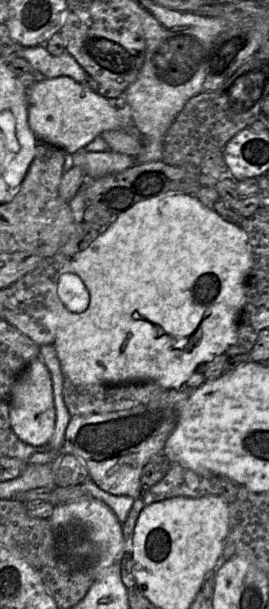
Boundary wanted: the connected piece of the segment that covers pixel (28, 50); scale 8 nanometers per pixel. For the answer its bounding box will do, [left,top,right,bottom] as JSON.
[16,45,87,82]

